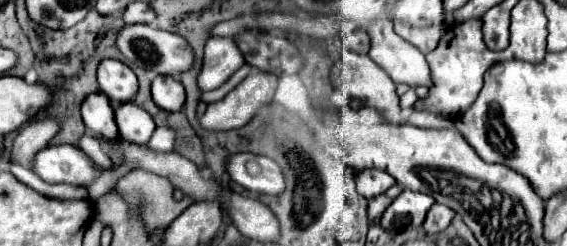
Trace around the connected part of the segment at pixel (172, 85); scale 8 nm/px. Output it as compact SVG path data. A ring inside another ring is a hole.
M155 77L151 83L153 101L165 111L179 111L185 103L185 89L173 77Z

